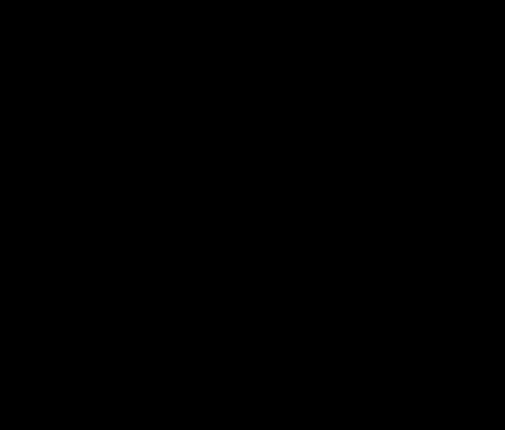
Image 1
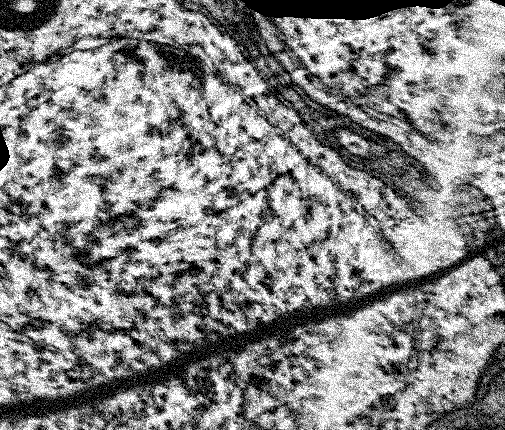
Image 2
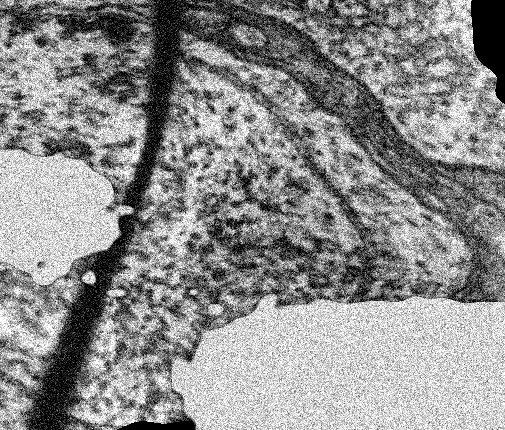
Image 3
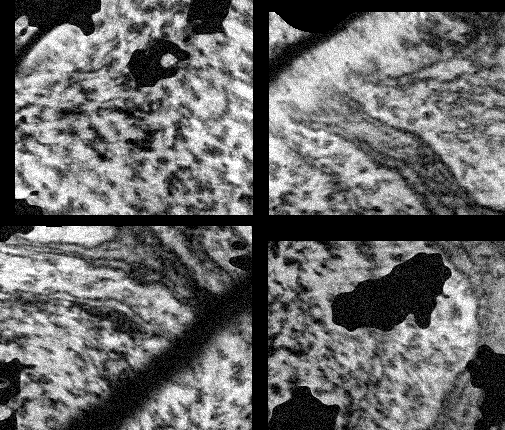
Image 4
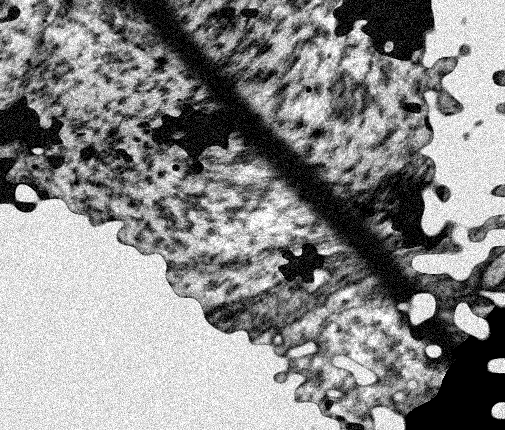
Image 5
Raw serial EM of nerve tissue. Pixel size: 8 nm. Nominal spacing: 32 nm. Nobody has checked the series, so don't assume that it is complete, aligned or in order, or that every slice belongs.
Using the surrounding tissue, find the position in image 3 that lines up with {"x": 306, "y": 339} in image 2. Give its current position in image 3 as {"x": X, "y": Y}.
{"x": 230, "y": 273}

